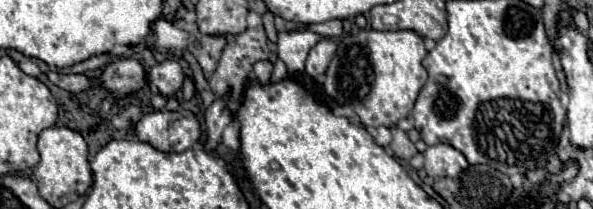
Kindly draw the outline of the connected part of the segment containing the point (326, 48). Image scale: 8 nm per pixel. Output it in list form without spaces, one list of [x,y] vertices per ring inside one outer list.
[[[321,39],[311,51],[309,51],[309,57],[307,57],[307,63],[305,63],[305,71],[311,75],[311,77],[319,77],[327,71],[329,67],[329,61],[333,59],[335,55],[335,43],[331,39]]]

